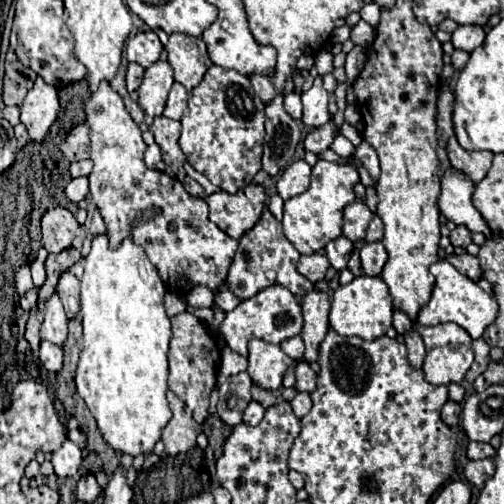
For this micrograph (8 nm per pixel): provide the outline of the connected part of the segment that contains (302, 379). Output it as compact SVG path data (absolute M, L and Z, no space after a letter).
M300 360L296 364L294 374L296 374L296 390L298 392L312 392L316 388L316 374L306 360Z

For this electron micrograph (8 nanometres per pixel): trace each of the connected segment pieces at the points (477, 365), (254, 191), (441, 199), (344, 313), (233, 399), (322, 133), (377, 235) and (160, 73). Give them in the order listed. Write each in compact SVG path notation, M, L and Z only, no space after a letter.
M482 338L474 340L472 350L474 350L474 364L472 364L470 370L466 372L466 380L468 380L468 382L474 382L474 380L486 370L488 362L490 362L490 346L488 346Z
M248 184L236 194L214 192L206 198L206 204L210 208L210 220L230 238L240 240L240 236L260 218L264 200L264 188L258 184Z
M452 170L442 178L442 190L438 196L438 208L442 216L452 220L454 224L466 226L470 232L482 232L484 236L490 234L490 228L482 214L472 204L474 184L470 178L458 170Z
M358 276L350 284L338 286L332 298L330 308L330 326L340 336L358 336L364 340L376 340L386 334L392 326L392 298L388 294L388 286L382 282L380 276Z
M240 372L236 376L230 376L220 388L220 400L218 400L218 416L228 424L228 426L238 426L242 422L244 410L250 404L252 380L248 372Z
M332 120L328 124L324 124L324 128L314 128L306 138L304 138L304 150L312 152L312 154L320 154L324 150L330 148L332 140L334 140L334 124Z
M378 216L372 218L370 226L368 226L368 232L366 232L366 242L376 242L376 240L382 240L384 236L384 224Z
M158 60L146 68L144 80L138 88L138 104L150 116L160 116L166 104L166 96L174 82L174 70L166 60Z

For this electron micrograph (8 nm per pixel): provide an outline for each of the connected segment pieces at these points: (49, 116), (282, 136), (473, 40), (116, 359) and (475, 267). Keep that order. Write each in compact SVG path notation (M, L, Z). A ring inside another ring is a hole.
M36 78L34 88L26 94L24 104L20 106L20 122L26 126L34 144L40 144L46 138L50 126L58 116L58 110L60 106L56 88Z
M276 96L266 106L266 136L264 136L264 156L262 170L268 176L278 176L290 162L302 132L296 120L292 120L284 106L282 96Z
M458 26L452 32L452 44L458 50L464 52L472 52L474 48L478 48L486 38L486 32L482 26Z
M100 234L92 240L92 250L84 258L84 276L80 290L82 304L82 324L84 324L84 348L80 352L80 362L76 370L76 388L84 398L88 410L98 422L98 428L104 440L118 454L138 456L142 452L150 452L154 444L160 440L160 430L172 418L172 412L166 402L166 378L168 378L168 344L172 340L170 318L164 310L164 294L166 286L156 270L156 266L148 260L142 246L138 246L132 236L120 242L116 248L108 246L108 236Z
M460 254L460 256L452 256L448 258L464 276L468 276L470 280L478 282L482 278L482 270L480 270L480 262L476 256L472 254Z

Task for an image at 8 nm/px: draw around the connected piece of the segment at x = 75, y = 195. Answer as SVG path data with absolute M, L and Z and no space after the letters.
M74 178L68 186L66 186L66 198L70 202L80 202L86 198L88 194L88 180L86 178Z

